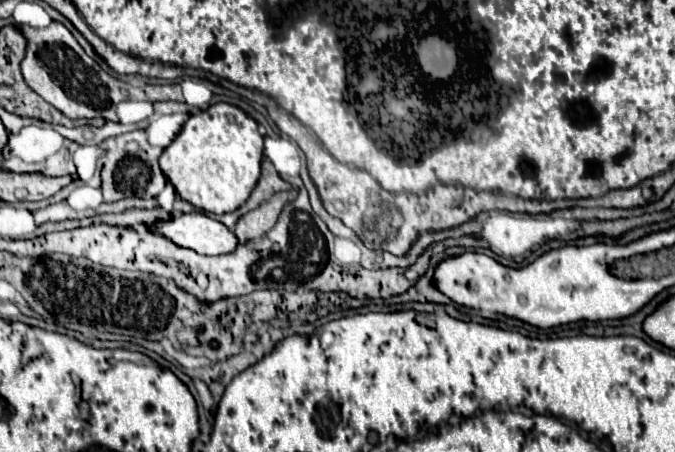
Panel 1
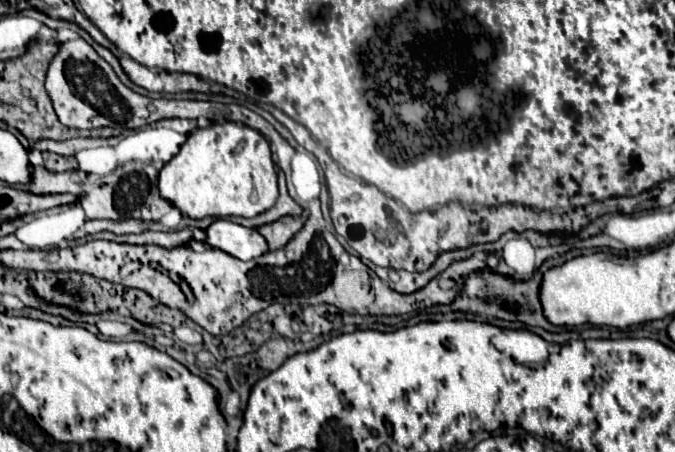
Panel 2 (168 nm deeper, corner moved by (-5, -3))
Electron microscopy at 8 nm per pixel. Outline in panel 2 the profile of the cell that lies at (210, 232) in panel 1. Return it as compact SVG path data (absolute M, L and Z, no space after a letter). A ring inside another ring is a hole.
M215 220L207 228L209 244L239 260L253 260L269 250L267 240L255 228L245 228L229 220Z

